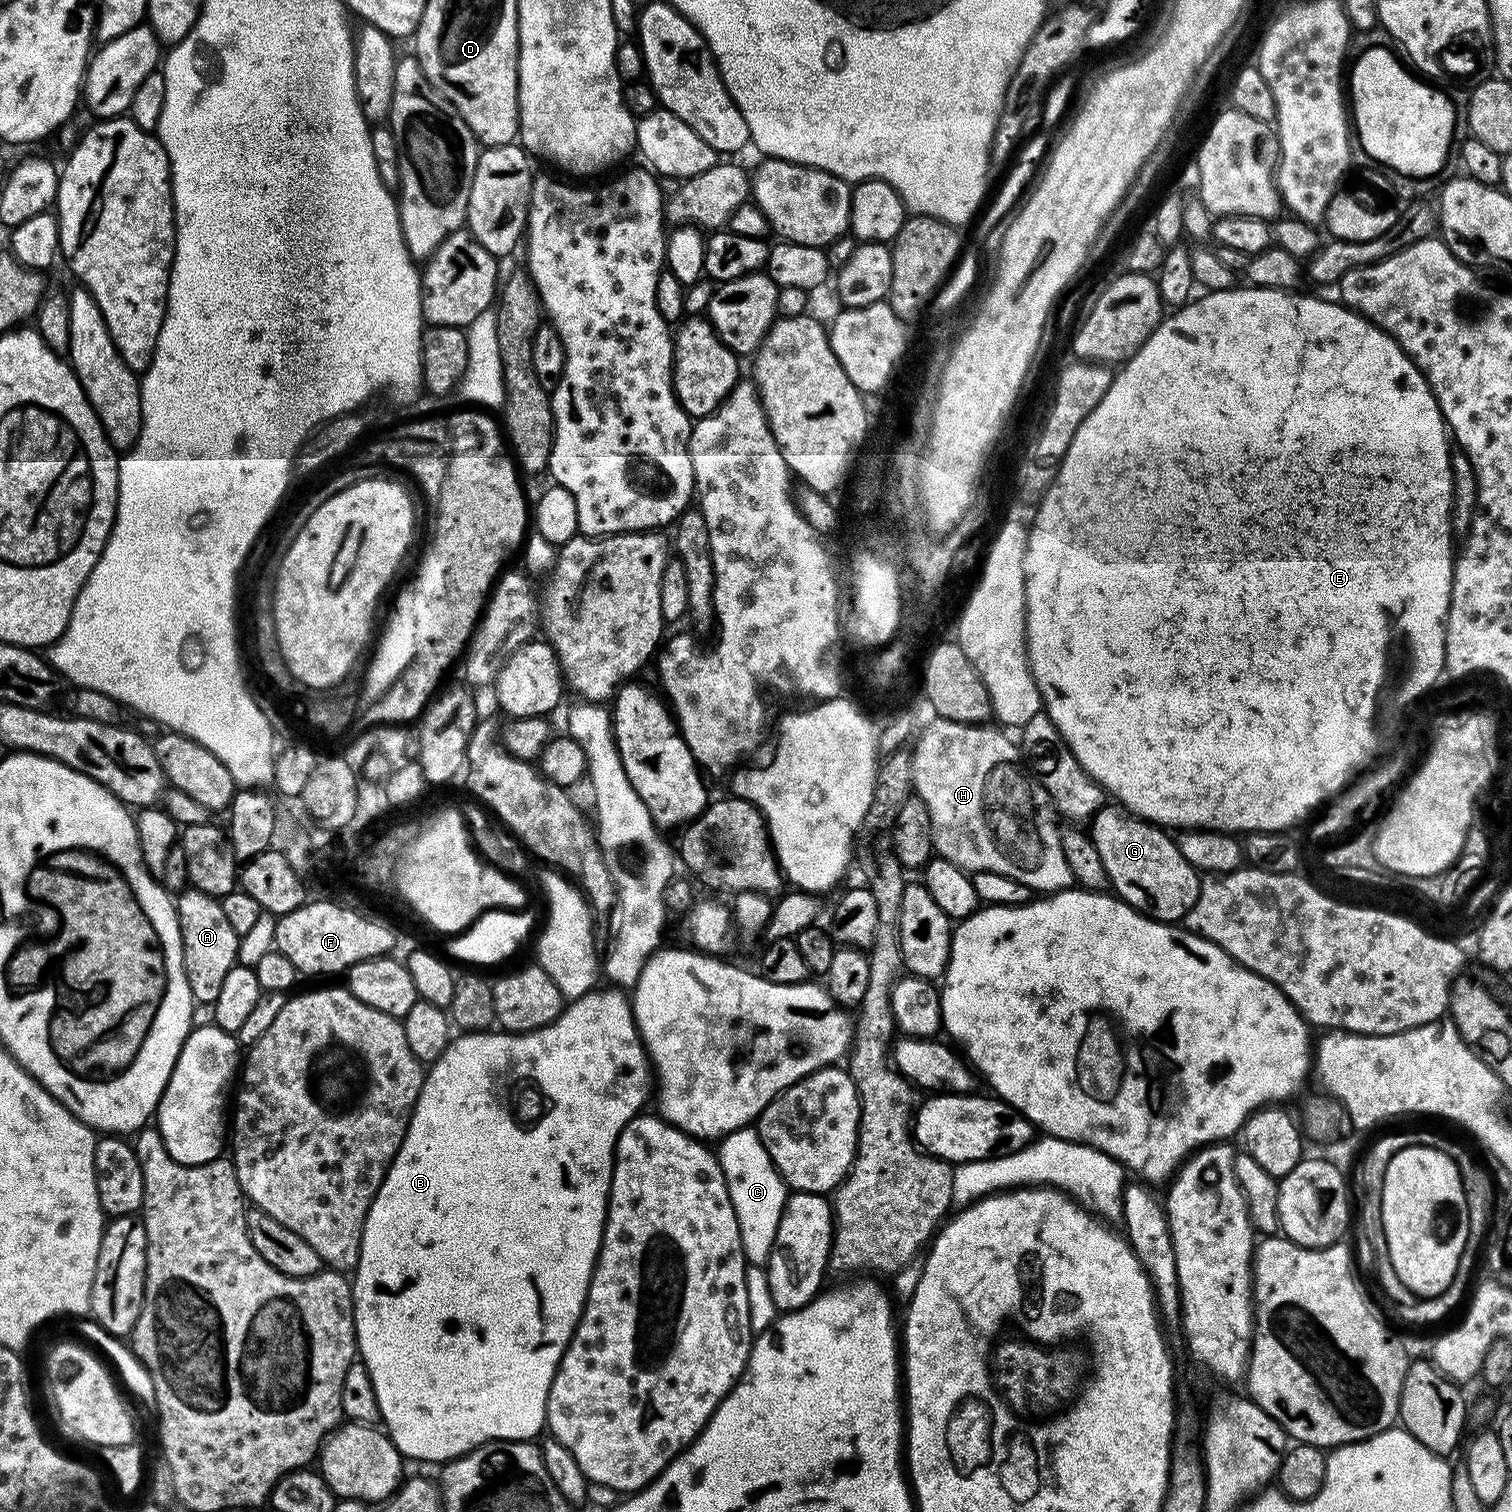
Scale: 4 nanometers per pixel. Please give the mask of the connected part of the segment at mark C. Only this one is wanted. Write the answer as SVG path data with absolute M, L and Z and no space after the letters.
M755 1127L739 1128L723 1137L718 1144L718 1159L720 1169L724 1171L724 1181L728 1184L734 1214L738 1218L747 1263L752 1266L767 1265L776 1247L778 1222L784 1218L790 1189L773 1164Z

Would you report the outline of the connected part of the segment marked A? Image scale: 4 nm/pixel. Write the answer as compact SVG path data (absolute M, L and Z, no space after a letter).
M195 890L181 891L179 896L175 906L176 917L180 919L186 982L196 1004L214 1004L221 993L226 974L238 964L236 951L240 945L240 938L230 926L217 897Z

